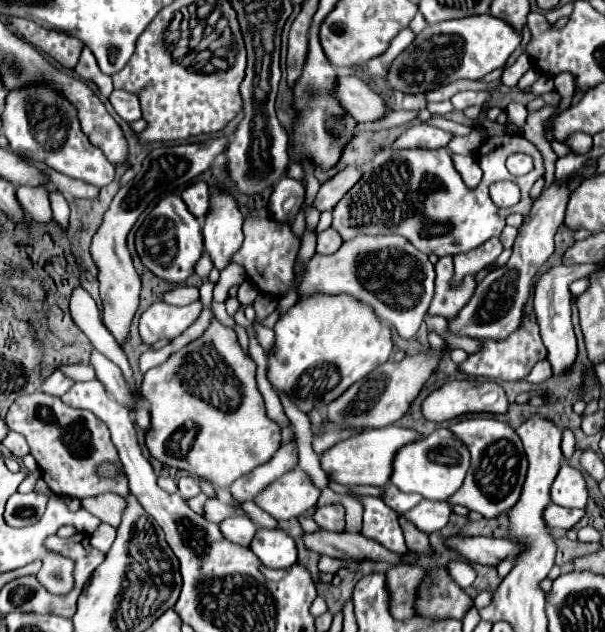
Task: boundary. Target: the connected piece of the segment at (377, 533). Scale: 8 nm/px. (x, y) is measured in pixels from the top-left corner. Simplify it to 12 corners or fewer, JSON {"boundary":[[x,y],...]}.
{"boundary":[[329,480],[335,493],[363,503],[365,537],[395,553],[407,551],[397,513],[375,497]]}

